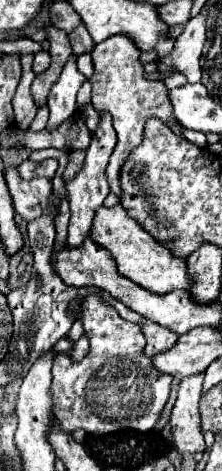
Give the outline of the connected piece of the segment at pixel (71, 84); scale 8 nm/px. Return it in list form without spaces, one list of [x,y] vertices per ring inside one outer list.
[[[71,58],[65,64],[61,78],[55,82],[55,86],[51,90],[51,96],[49,96],[51,116],[49,116],[49,122],[47,122],[47,128],[45,128],[49,132],[57,130],[59,124],[69,120],[75,112],[75,96],[77,96],[81,84],[85,82],[85,76],[77,70],[75,60],[77,58]]]

